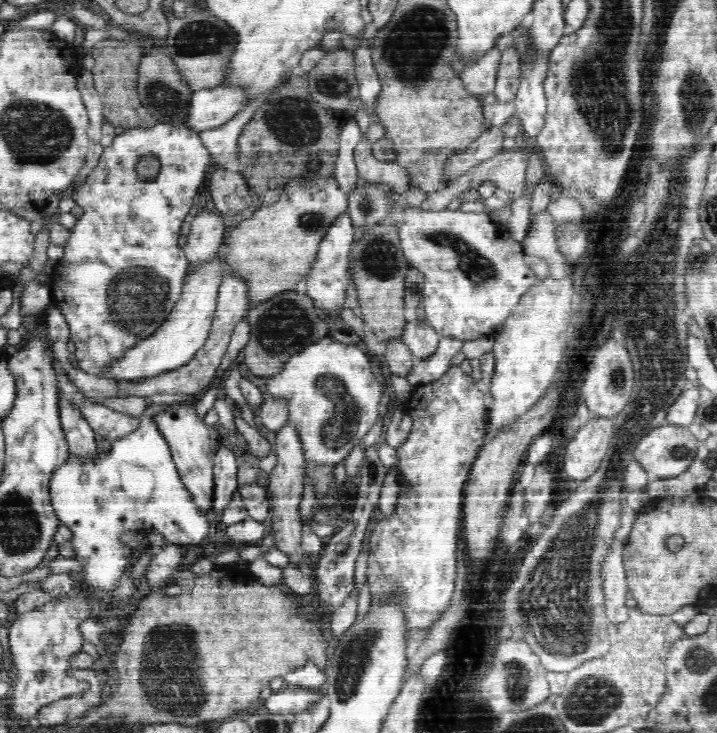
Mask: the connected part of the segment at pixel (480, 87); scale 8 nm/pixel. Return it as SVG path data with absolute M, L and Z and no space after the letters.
M498 49L492 50L474 67L466 67L459 74L466 95L477 97L493 92L501 53Z

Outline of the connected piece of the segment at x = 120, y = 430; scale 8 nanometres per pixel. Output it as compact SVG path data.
M84 406L81 415L89 422L95 434L108 442L116 442L126 438L136 430L138 419L118 412L111 407Z

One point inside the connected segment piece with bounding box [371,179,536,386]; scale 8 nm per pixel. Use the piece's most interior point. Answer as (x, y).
(474, 273)

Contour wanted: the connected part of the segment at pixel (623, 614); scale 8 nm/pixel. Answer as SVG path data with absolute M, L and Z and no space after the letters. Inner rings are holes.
M626 504L626 506L622 506L622 510L618 514L617 526L612 530L612 536L609 537L608 542L605 543L604 556L600 560L600 588L604 593L603 608L607 614L607 619L612 624L624 622L628 618L629 608L626 606L626 599L629 586L627 585L627 569L623 563L623 552L624 547L627 546L628 539L630 539L633 526L634 508L630 508Z

